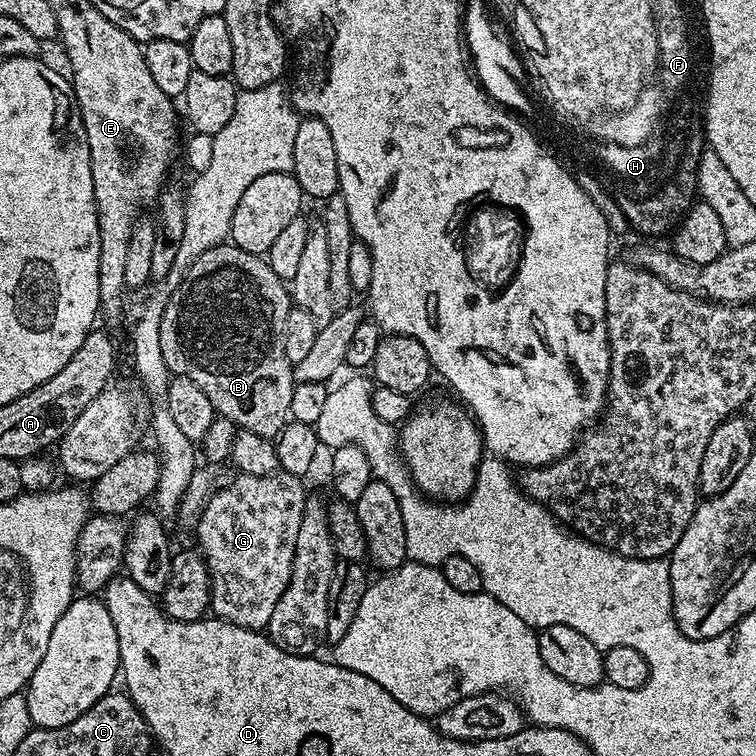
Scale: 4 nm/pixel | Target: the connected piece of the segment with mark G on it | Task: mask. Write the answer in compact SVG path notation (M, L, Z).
M279 470L269 476L233 475L228 485L217 487L204 509L200 519L195 521L198 551L208 567L208 577L212 583L210 612L217 620L237 624L240 628L267 629L270 614L278 606L278 598L286 590L292 573L294 542L298 542L298 526L302 526L304 513L305 481L299 476Z

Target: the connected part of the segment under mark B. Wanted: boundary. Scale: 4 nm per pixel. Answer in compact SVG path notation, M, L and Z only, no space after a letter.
M231 242L220 244L216 248L206 250L198 257L184 272L182 282L178 290L174 290L173 297L167 303L166 312L162 315L161 324L161 346L162 357L172 376L185 376L197 386L213 404L213 410L221 417L229 419L236 425L237 429L245 432L253 432L265 438L275 438L284 429L286 421L289 419L290 398L294 387L294 364L288 360L284 349L284 330L286 328L287 314L293 309L292 298L285 281L281 280L278 274L268 264L263 255L247 253Z

